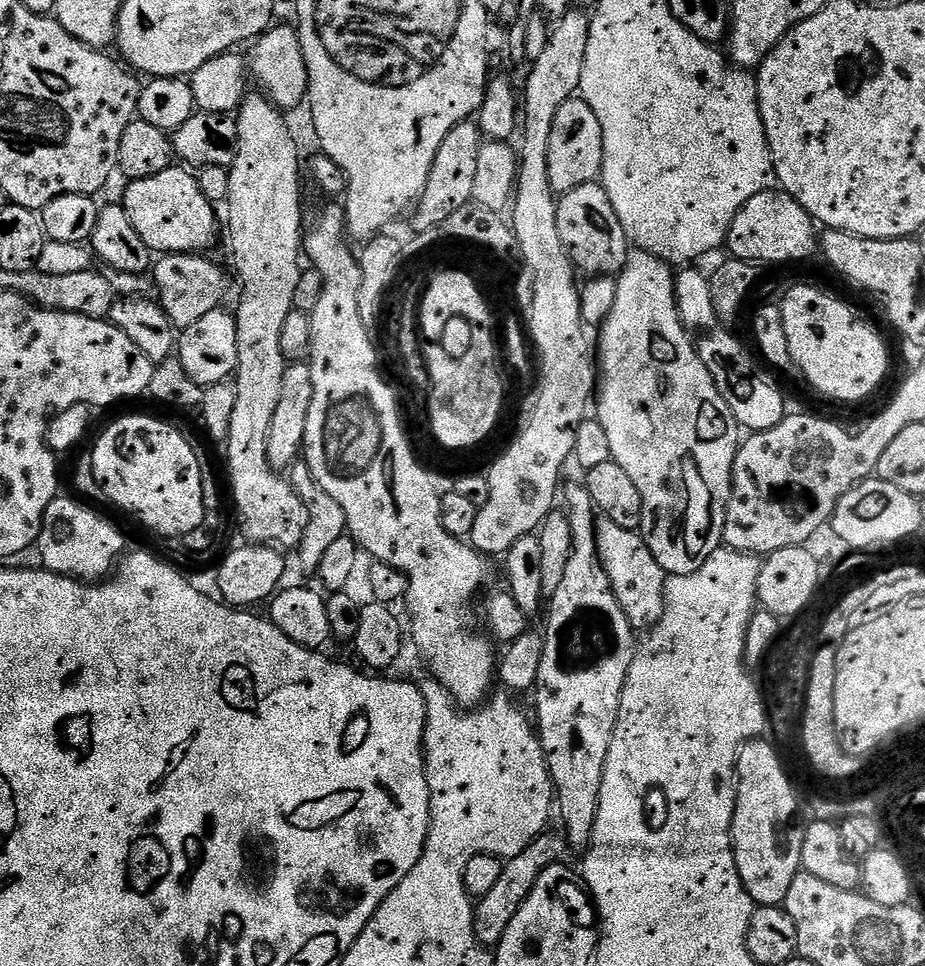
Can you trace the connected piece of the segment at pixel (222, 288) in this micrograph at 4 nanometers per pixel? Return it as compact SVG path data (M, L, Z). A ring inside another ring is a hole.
M178 252L175 254L164 254L155 261L154 264L154 288L158 295L158 302L162 306L162 310L166 312L170 318L170 322L178 330L183 330L194 326L194 322L198 322L198 318L202 318L205 314L210 314L210 310L221 307L225 303L224 295L228 292L228 276L215 264L212 260L207 260L207 255L193 254L190 252Z

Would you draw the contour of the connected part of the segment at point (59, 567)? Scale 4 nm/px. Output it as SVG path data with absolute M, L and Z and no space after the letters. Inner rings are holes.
M57 498L44 511L40 537L35 543L35 547L40 548L39 563L47 571L68 576L71 580L100 582L117 567L118 561L125 555L124 536L110 521L91 512L87 503L76 500Z

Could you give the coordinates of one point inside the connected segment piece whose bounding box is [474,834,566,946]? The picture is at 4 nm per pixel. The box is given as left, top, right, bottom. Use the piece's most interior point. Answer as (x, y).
(493, 911)

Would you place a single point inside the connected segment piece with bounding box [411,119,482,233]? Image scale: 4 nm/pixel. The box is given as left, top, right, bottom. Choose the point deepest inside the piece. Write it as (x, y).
(451, 184)

